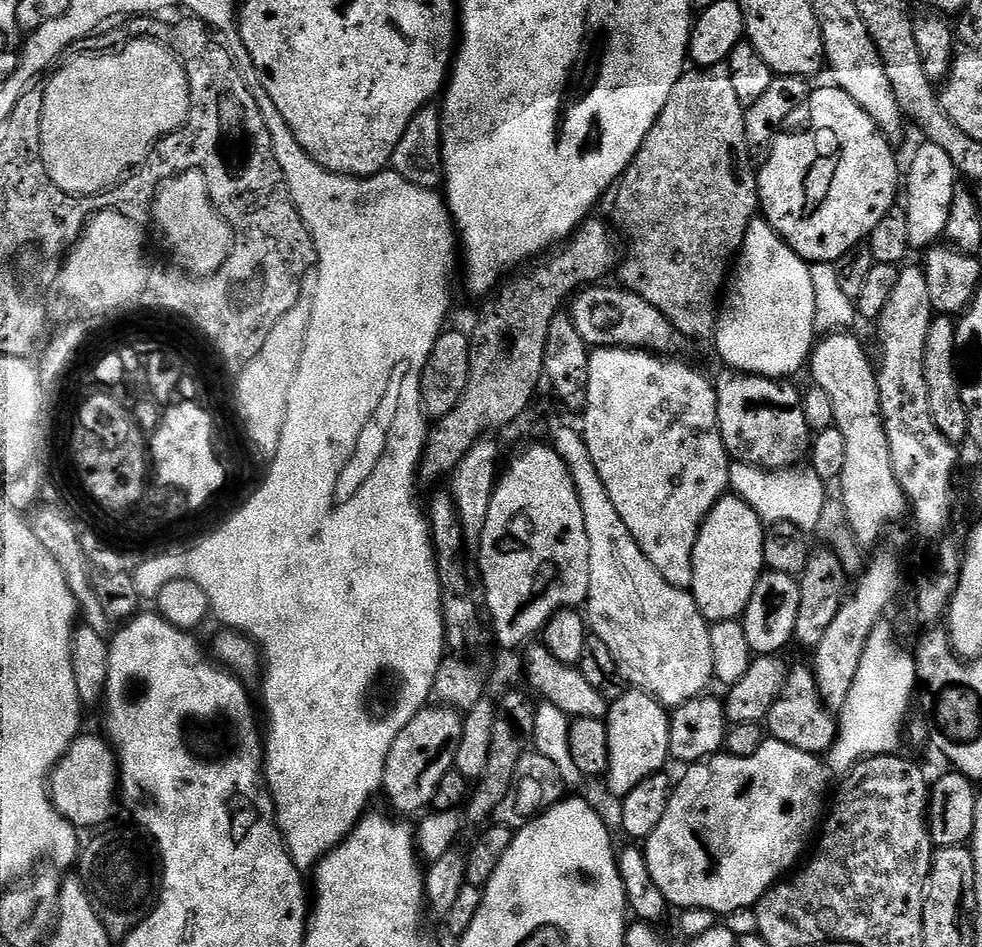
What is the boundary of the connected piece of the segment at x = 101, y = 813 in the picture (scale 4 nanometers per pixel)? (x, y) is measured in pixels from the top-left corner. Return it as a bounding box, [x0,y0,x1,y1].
[49,733,120,830]

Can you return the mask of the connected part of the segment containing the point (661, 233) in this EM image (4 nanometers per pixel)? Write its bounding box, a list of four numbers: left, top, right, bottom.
[615,63,760,341]

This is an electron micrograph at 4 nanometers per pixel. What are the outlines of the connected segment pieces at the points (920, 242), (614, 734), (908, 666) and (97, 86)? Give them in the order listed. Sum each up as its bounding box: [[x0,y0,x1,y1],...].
[[904,142,958,250],[606,690,672,798],[826,622,918,773],[40,38,190,198]]

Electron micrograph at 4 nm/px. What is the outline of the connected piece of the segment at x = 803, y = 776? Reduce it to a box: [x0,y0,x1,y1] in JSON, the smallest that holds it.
[646,738,829,914]

